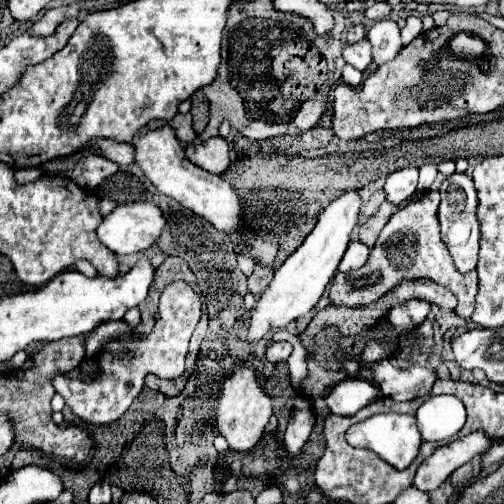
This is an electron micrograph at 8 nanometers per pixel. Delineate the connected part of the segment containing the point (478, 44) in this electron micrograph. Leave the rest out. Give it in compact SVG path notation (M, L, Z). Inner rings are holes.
M458 34L450 42L450 50L464 58L480 58L484 54L484 48L486 44L480 38L468 36L468 34Z

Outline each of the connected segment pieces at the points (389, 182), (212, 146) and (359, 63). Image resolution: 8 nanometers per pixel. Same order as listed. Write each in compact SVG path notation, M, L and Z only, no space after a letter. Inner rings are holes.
M410 166L404 170L392 172L384 184L386 200L394 206L404 204L416 192L416 184L418 184L418 168Z
M216 136L210 138L202 144L188 144L186 146L186 156L190 162L194 162L196 166L204 168L210 174L224 174L230 166L230 156L228 156L230 148L226 144L224 138Z
M364 38L358 44L346 44L344 46L344 60L350 66L358 68L360 72L368 70L368 66L372 64L372 46L370 46L370 42Z

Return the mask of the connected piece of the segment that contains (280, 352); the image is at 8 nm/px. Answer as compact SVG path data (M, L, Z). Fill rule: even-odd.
M272 342L264 354L266 362L278 364L278 362L286 362L288 356L292 354L292 344L290 342Z

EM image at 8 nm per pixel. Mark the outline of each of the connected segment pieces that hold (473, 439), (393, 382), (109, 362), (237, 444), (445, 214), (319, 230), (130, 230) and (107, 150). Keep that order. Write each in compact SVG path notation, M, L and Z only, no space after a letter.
M468 434L456 438L450 444L438 446L416 470L412 486L422 492L436 490L456 468L470 462L476 454L486 452L492 446L492 440L486 434Z
M388 360L374 364L374 382L380 386L382 394L388 398L396 398L396 402L414 400L420 396L428 396L436 382L436 372L424 366L408 366L394 368Z
M172 282L164 288L160 296L160 318L158 332L150 332L148 336L124 334L118 340L110 340L104 350L98 352L96 360L100 372L94 380L58 380L54 378L56 392L66 400L66 404L78 414L82 420L102 426L116 422L132 404L132 400L140 394L144 386L144 378L148 374L156 374L160 378L172 380L184 372L184 358L188 352L190 336L200 320L200 296L192 290L188 282Z
M238 368L232 376L226 378L216 410L216 426L220 434L228 440L230 450L250 452L262 440L270 416L272 416L272 400L264 392L264 388L256 382L256 372L252 372L250 368Z
M452 174L448 176L442 186L440 186L440 208L438 208L438 220L440 220L440 236L444 244L450 250L450 256L454 260L456 270L462 274L470 272L476 268L476 254L478 254L478 240L480 240L480 230L476 222L476 188L474 182L468 174Z
M350 192L350 194L342 194L340 198L336 198L318 216L316 228L306 236L302 246L296 248L296 252L292 252L280 268L276 268L270 286L262 292L250 316L248 334L246 334L246 340L250 344L256 344L258 340L262 340L268 332L272 332L272 328L284 328L292 320L302 318L318 304L328 282L334 278L338 262L342 260L342 254L350 242L350 232L356 226L358 210L362 206L360 202L362 202L360 192Z
M132 202L122 204L108 216L104 216L104 222L98 226L98 238L102 244L106 244L114 254L136 254L146 252L150 246L154 246L166 226L166 218L162 210L152 202Z
M104 142L104 150L98 150L102 156L106 156L108 160L124 166L124 164L134 164L134 146L128 144L120 144L120 146L112 146L112 142Z

